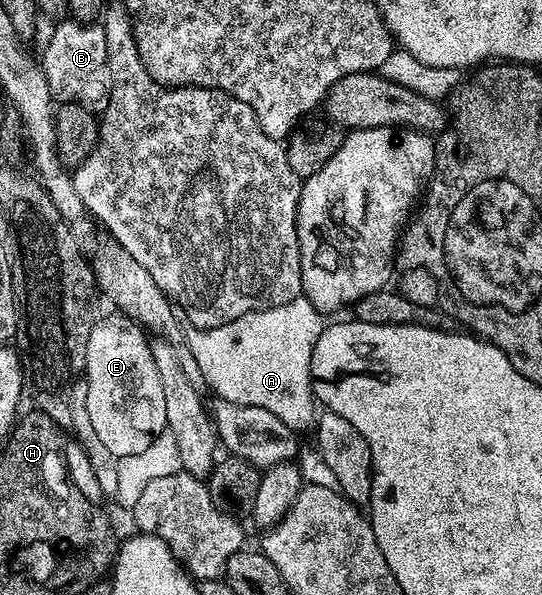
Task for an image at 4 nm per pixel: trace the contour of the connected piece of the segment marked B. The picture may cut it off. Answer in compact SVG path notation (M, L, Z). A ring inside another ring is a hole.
M64 20L52 34L52 39L44 46L44 58L42 65L46 84L50 84L50 92L57 103L73 102L82 104L87 110L93 112L103 112L108 107L108 93L112 90L110 80L110 68L108 67L108 57L106 56L106 36L103 25L85 24L75 20Z

